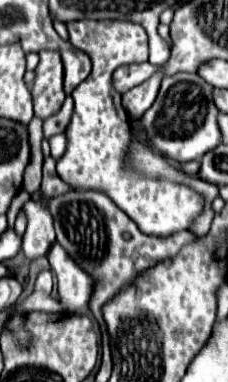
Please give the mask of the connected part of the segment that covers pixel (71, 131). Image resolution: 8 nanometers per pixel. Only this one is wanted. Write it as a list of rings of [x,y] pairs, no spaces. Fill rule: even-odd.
[[[72,20],[66,26],[72,46],[90,56],[92,74],[74,90],[74,114],[66,128],[66,154],[56,164],[58,176],[76,190],[104,192],[148,236],[166,238],[190,230],[204,212],[204,196],[168,178],[146,176],[128,164],[132,144],[130,118],[122,106],[121,94],[112,88],[112,74],[118,66],[148,60],[144,28],[130,20]]]

